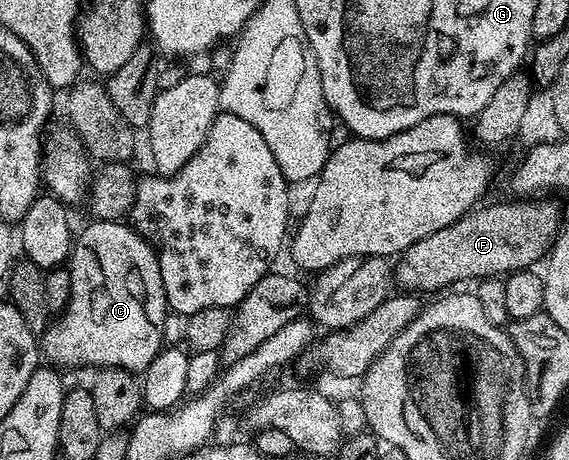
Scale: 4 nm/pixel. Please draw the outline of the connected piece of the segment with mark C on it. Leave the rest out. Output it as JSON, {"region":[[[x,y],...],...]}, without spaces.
{"region":[[[95,220],[84,230],[83,233],[74,237],[71,254],[69,257],[69,271],[71,274],[71,297],[67,303],[67,307],[58,313],[56,322],[48,323],[47,331],[41,336],[41,352],[44,357],[47,356],[52,365],[59,364],[95,364],[99,368],[124,368],[127,372],[142,374],[146,372],[149,362],[153,362],[155,355],[159,353],[159,349],[164,347],[163,340],[163,323],[169,317],[169,309],[167,307],[167,299],[165,298],[165,290],[161,282],[161,270],[159,269],[159,257],[155,254],[155,249],[131,227],[130,223],[120,222],[117,220]]]}

